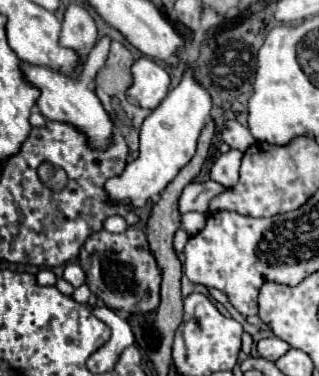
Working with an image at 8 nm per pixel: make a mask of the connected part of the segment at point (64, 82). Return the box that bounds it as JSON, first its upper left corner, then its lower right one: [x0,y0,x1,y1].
[21,36,115,148]

